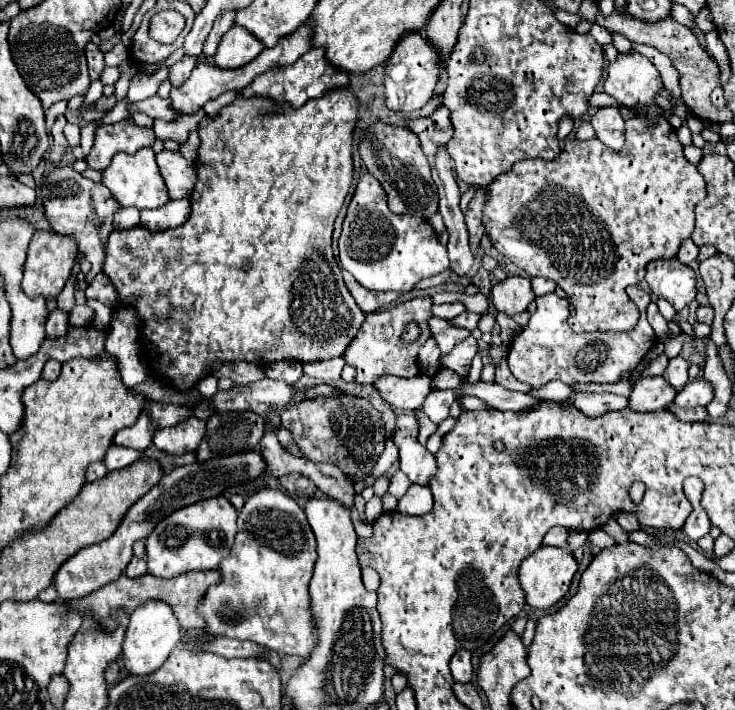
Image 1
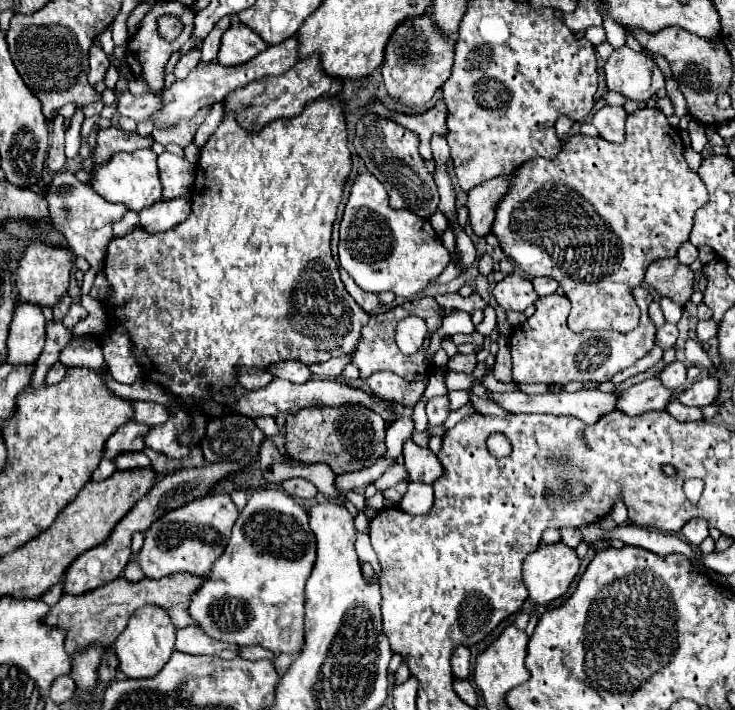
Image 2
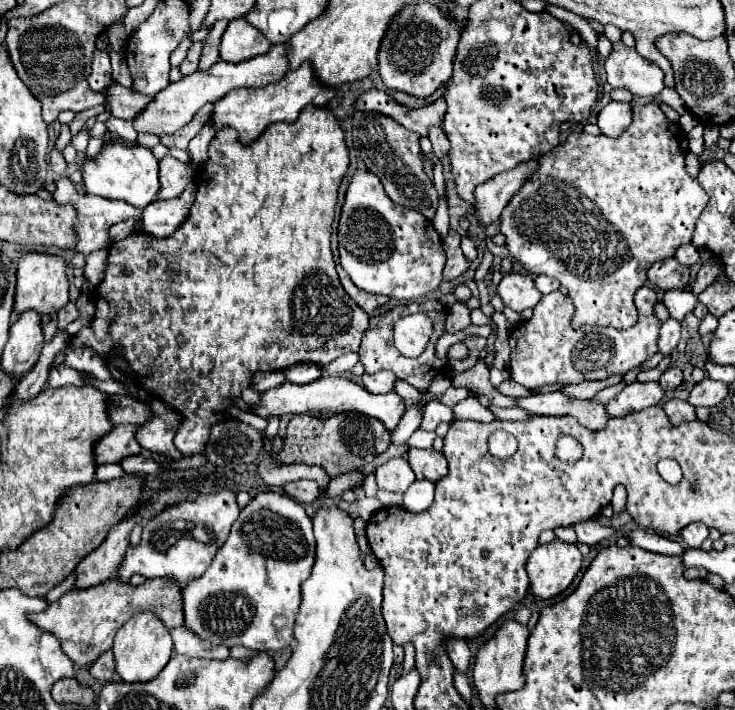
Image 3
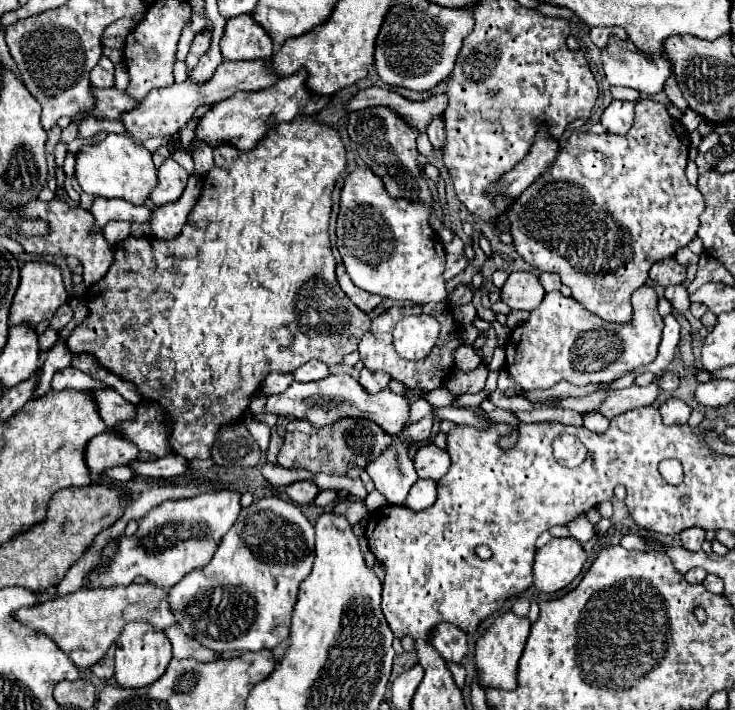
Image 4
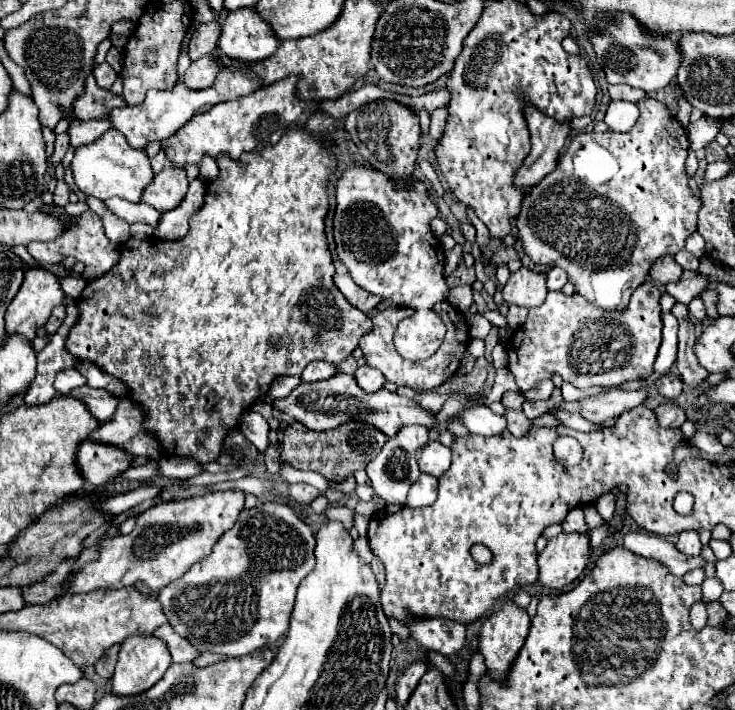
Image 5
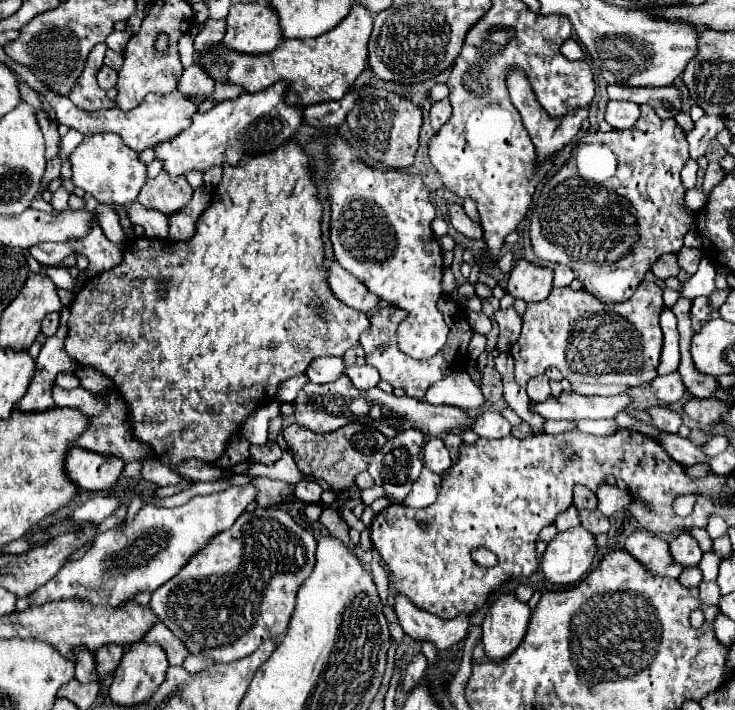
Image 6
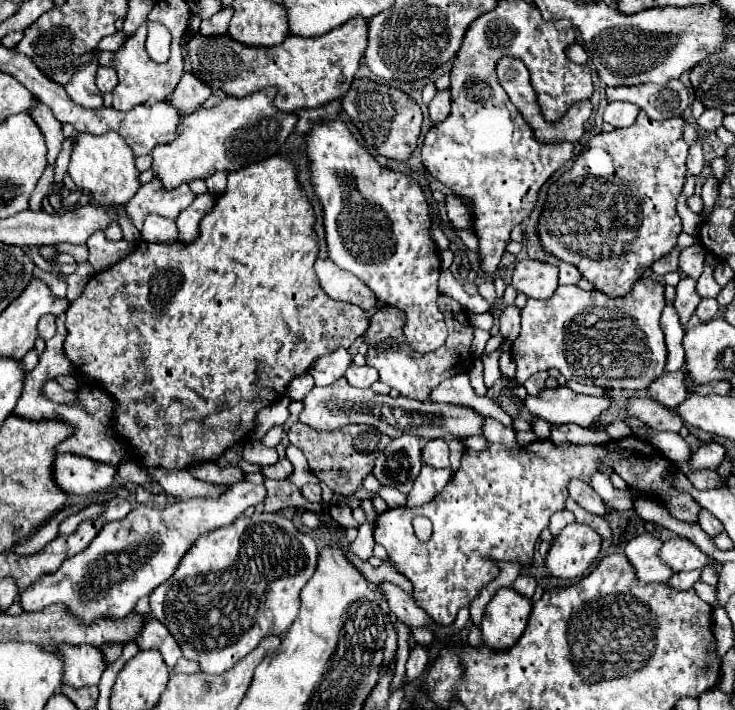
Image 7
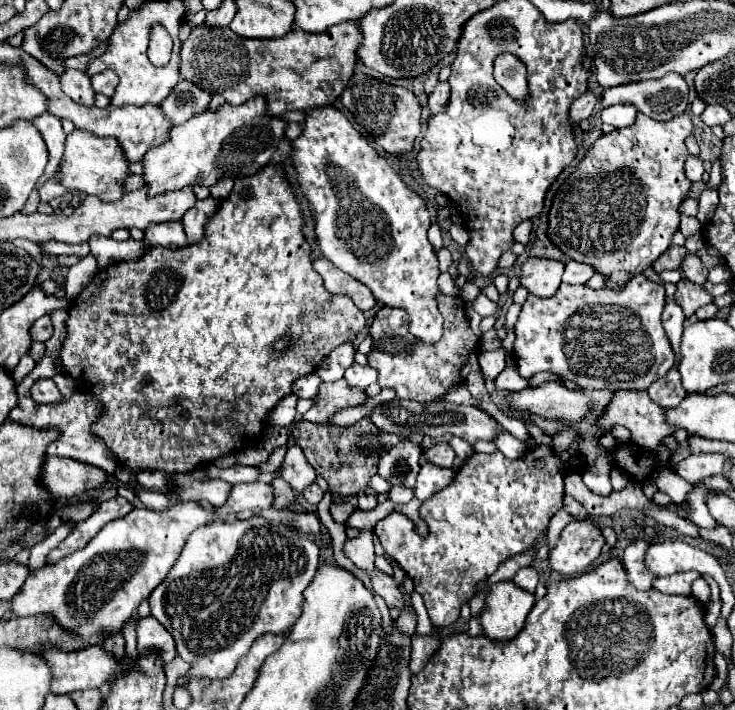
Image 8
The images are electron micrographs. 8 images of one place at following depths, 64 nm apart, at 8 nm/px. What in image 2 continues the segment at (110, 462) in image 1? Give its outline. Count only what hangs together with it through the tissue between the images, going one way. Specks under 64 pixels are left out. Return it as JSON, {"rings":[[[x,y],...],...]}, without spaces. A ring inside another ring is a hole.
{"rings":[[[126,452],[114,460],[118,470],[134,470],[134,468],[152,468],[150,458],[144,452]]]}

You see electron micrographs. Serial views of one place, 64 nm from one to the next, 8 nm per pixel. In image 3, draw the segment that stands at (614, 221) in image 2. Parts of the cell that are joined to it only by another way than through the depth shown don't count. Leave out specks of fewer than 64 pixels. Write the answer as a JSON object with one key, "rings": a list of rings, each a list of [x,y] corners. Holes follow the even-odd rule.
{"rings":[[[644,104],[644,106],[634,106],[634,116],[632,116],[632,124],[628,126],[628,130],[620,136],[620,138],[610,138],[610,136],[590,136],[586,132],[572,132],[564,144],[556,146],[552,152],[548,152],[542,160],[540,160],[540,168],[536,170],[536,174],[532,178],[528,178],[528,182],[522,186],[522,190],[508,202],[508,206],[502,212],[502,234],[506,236],[506,244],[510,254],[524,264],[524,268],[532,274],[546,274],[556,278],[564,288],[568,288],[568,296],[572,298],[574,306],[576,306],[576,314],[574,314],[574,328],[582,326],[582,324],[598,324],[598,326],[614,326],[614,328],[630,328],[632,324],[636,324],[636,306],[632,302],[634,292],[646,282],[646,272],[650,268],[650,264],[654,264],[656,260],[664,260],[668,256],[674,256],[676,250],[684,244],[688,244],[692,240],[692,232],[696,228],[696,220],[702,214],[702,210],[708,204],[708,194],[702,190],[702,186],[698,184],[698,180],[690,178],[684,170],[684,156],[688,154],[688,138],[686,132],[670,122],[664,112],[660,110],[658,104]]]}

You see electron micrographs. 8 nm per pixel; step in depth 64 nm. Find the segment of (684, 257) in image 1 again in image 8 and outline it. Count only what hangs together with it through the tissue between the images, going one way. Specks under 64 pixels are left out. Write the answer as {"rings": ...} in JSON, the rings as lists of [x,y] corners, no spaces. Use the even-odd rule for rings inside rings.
{"rings":[[[690,254],[690,256],[684,258],[682,272],[684,272],[686,280],[690,280],[690,282],[694,282],[698,286],[704,286],[708,282],[708,270],[700,264],[700,260],[694,254]]]}

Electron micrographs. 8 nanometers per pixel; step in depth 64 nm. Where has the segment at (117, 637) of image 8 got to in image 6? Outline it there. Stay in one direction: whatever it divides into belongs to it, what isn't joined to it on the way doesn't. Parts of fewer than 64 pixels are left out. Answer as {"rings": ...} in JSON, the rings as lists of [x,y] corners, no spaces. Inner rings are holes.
{"rings":[[[108,644],[108,646],[102,646],[96,650],[96,660],[98,660],[98,674],[104,676],[108,672],[112,672],[120,660],[122,660],[122,654],[124,654],[124,648],[118,646],[118,644]]]}

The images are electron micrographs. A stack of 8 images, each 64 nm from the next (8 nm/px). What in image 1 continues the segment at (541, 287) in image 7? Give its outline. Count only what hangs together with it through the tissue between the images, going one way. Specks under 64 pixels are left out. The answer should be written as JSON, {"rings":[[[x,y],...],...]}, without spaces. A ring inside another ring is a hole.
{"rings":[[[508,276],[506,280],[492,286],[492,302],[496,310],[508,316],[524,312],[534,298],[536,296],[532,292],[530,278],[524,276]]]}

